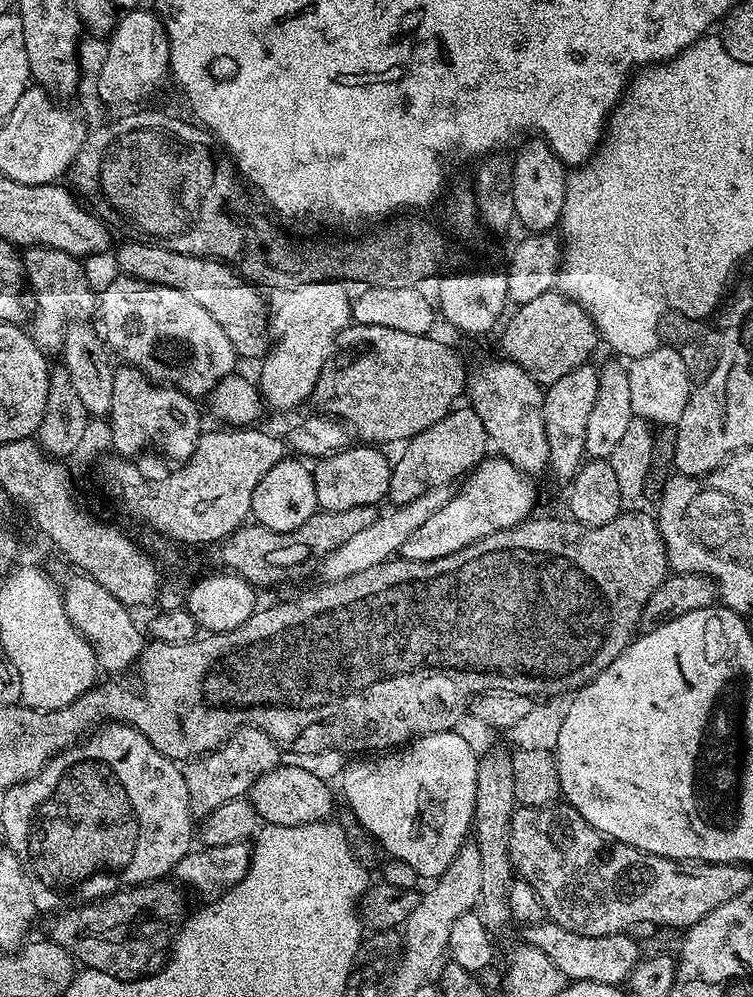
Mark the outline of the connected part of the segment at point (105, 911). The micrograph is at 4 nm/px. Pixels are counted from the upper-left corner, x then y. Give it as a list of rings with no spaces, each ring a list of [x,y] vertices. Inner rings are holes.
[[[168,878],[122,888],[95,902],[61,911],[52,924],[50,938],[76,957],[85,969],[93,968],[119,980],[143,980],[164,967],[170,949],[184,927],[183,891],[185,889],[179,883]]]

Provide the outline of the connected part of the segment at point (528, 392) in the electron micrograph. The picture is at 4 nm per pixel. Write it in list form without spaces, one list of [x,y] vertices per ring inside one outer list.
[[[497,358],[480,364],[469,375],[466,396],[470,407],[482,418],[495,451],[521,472],[537,474],[549,467],[550,446],[544,421],[545,389],[520,364]]]

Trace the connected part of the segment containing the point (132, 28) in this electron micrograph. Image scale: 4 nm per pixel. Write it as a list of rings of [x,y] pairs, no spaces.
[[[141,6],[139,8],[134,8],[128,11],[125,11],[123,15],[119,17],[119,20],[116,23],[114,31],[111,35],[107,37],[106,43],[108,43],[108,49],[104,52],[104,61],[100,64],[100,73],[96,76],[96,92],[100,95],[100,100],[104,104],[132,104],[128,106],[136,106],[140,99],[143,96],[148,96],[156,88],[156,83],[159,82],[163,76],[167,77],[169,75],[170,69],[168,63],[170,62],[170,42],[168,41],[168,35],[164,29],[164,21],[160,18],[160,13],[153,10],[151,7]]]

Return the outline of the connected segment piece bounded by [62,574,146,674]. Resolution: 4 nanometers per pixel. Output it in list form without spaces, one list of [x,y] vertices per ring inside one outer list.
[[[75,574],[62,580],[62,591],[64,593],[64,609],[72,624],[84,636],[84,639],[92,645],[96,652],[96,658],[101,669],[104,668],[108,674],[120,674],[128,667],[139,661],[146,647],[146,639],[140,633],[136,620],[131,616],[129,605],[118,602],[106,586],[102,586],[97,580],[83,574]]]

